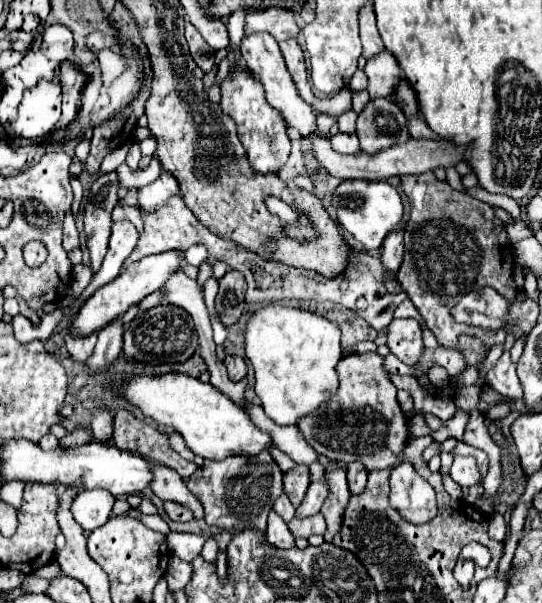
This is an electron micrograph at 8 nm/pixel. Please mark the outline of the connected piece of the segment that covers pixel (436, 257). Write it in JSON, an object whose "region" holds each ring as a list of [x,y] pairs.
{"region":[[[433,172],[399,176],[399,180],[409,198],[411,216],[405,226],[405,254],[397,280],[409,300],[417,306],[437,342],[445,348],[453,348],[461,332],[469,332],[485,340],[489,346],[503,344],[507,334],[505,328],[483,330],[457,324],[451,318],[451,308],[453,302],[459,302],[467,294],[467,286],[471,286],[471,282],[483,282],[485,286],[495,288],[507,302],[515,298],[515,258],[505,224],[495,216],[489,204],[453,190],[447,182],[437,180]]]}

